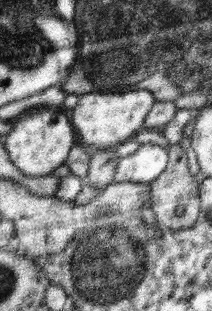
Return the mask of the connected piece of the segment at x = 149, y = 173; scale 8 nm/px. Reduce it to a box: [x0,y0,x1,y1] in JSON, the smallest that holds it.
[114,144,168,184]

